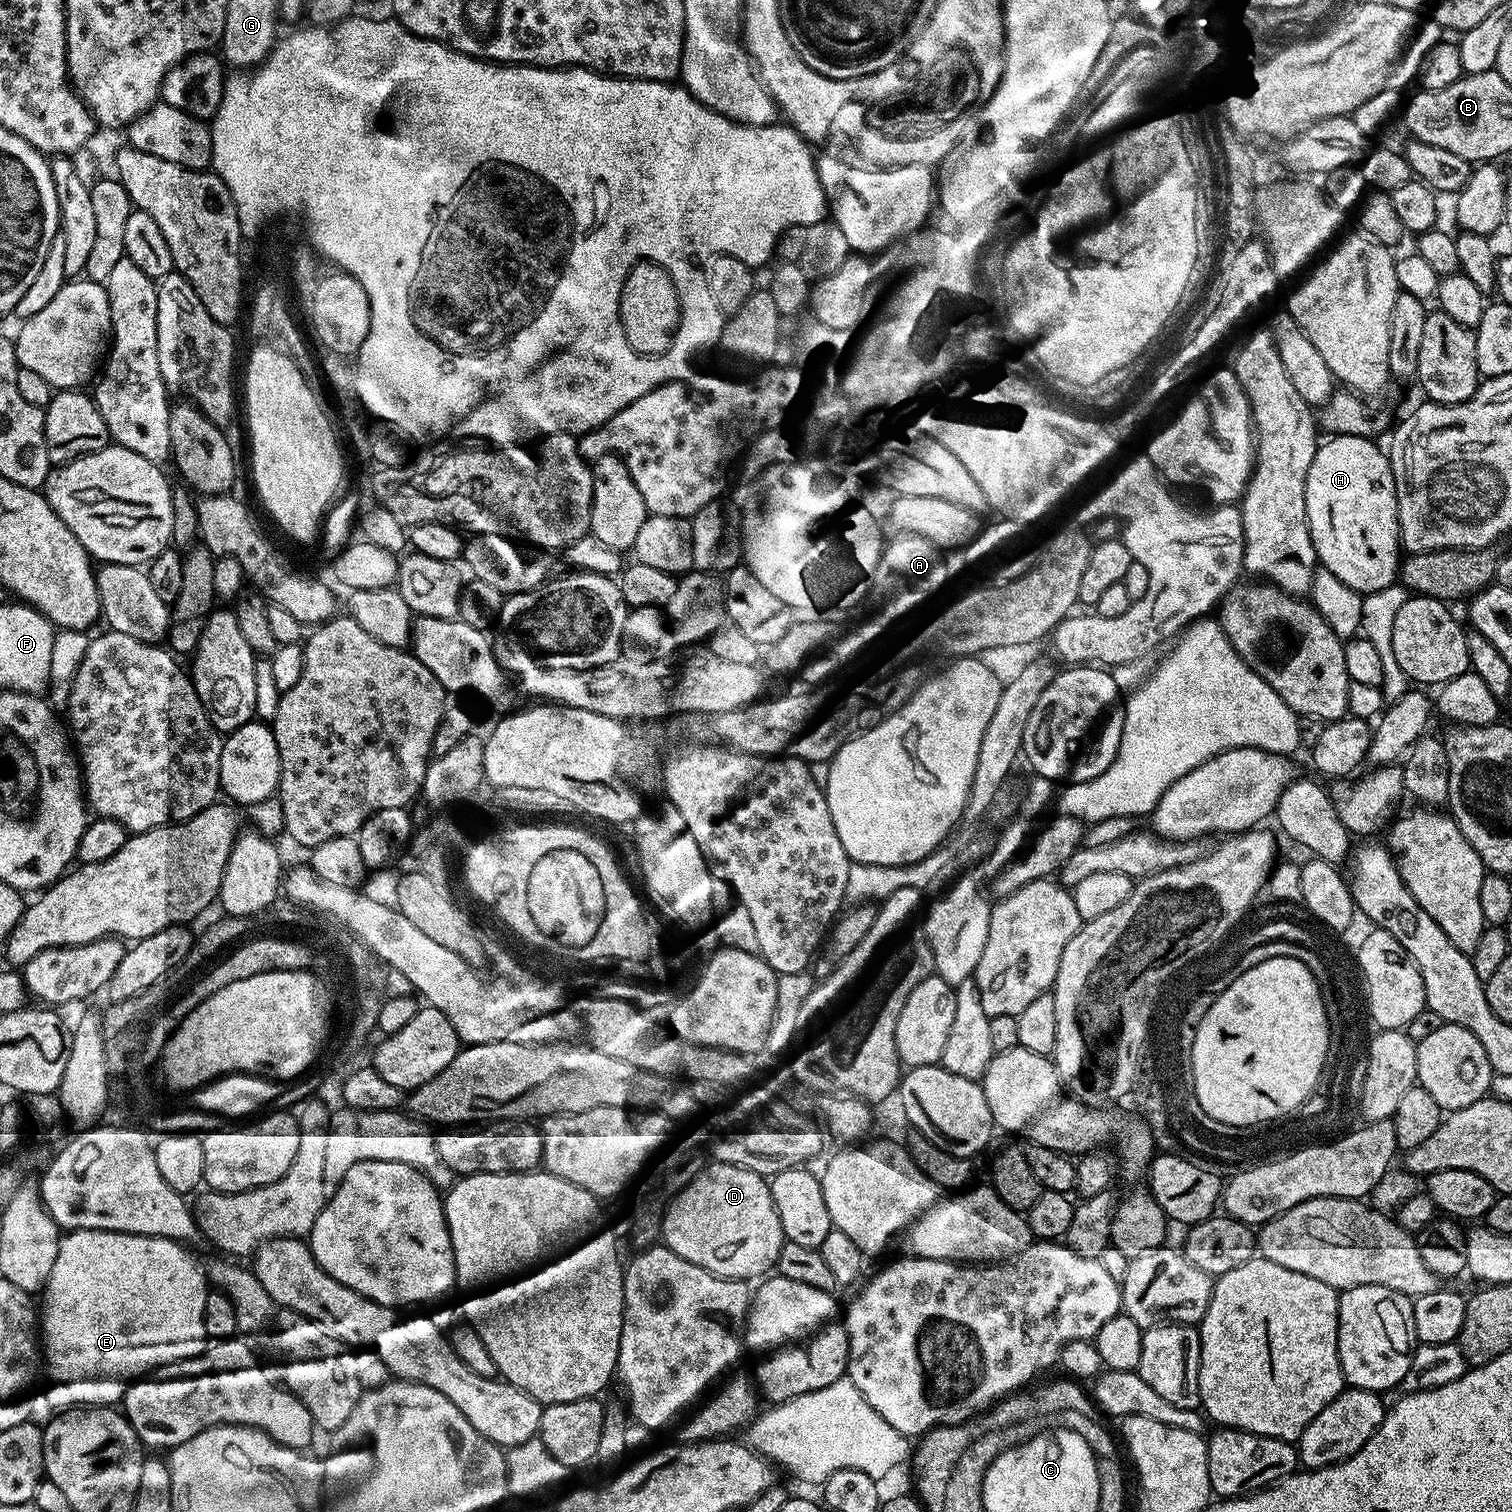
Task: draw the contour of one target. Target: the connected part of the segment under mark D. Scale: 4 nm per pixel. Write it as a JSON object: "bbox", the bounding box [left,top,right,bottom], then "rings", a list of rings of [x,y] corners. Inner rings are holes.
{"bbox":[663,1162,786,1281],"rings":[[[712,1162],[712,1165],[705,1167],[699,1176],[696,1176],[687,1188],[676,1196],[663,1217],[663,1243],[674,1254],[686,1258],[686,1262],[694,1262],[694,1266],[702,1266],[707,1272],[712,1272],[716,1276],[722,1276],[725,1280],[747,1280],[755,1281],[755,1276],[764,1278],[769,1275],[780,1263],[780,1251],[786,1243],[784,1238],[783,1224],[779,1218],[779,1210],[775,1206],[775,1200],[772,1197],[772,1185],[765,1177],[760,1176],[754,1170],[743,1168],[737,1164],[725,1164],[723,1162]]]}

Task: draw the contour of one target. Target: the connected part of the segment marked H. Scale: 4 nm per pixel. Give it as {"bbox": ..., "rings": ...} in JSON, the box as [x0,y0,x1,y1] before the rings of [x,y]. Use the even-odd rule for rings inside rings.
{"bbox":[1306,435,1402,594],"rings":[[[1333,435],[1321,443],[1306,478],[1306,518],[1317,561],[1361,594],[1397,583],[1402,563],[1396,483],[1385,449],[1366,436]]]}

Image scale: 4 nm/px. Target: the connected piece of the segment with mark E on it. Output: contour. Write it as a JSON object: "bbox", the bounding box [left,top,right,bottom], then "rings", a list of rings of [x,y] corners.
{"bbox":[38,1230,210,1410],"rings":[[[78,1230],[68,1232],[60,1237],[58,1258],[54,1258],[54,1270],[42,1293],[44,1305],[38,1308],[38,1332],[42,1337],[42,1356],[48,1359],[48,1372],[52,1375],[53,1384],[48,1388],[48,1400],[56,1410],[67,1410],[81,1406],[116,1406],[124,1399],[128,1385],[164,1367],[166,1364],[177,1364],[180,1360],[189,1360],[200,1356],[210,1341],[206,1334],[206,1298],[210,1285],[205,1269],[188,1252],[183,1243],[165,1236],[139,1236],[129,1232],[107,1232],[106,1230]]]}

